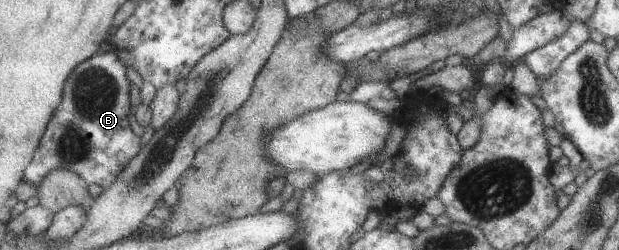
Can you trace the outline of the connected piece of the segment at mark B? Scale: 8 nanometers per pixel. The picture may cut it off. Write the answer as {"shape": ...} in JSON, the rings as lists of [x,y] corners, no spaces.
{"shape":[[[111,49],[103,54],[95,54],[89,60],[81,62],[69,76],[63,86],[63,98],[55,108],[45,134],[41,136],[39,148],[35,150],[31,162],[25,166],[23,181],[34,184],[37,188],[42,178],[53,169],[63,169],[74,172],[88,185],[93,182],[97,186],[107,188],[117,175],[129,164],[129,161],[139,152],[139,138],[129,128],[129,84],[126,77],[126,66],[117,58]]]}

